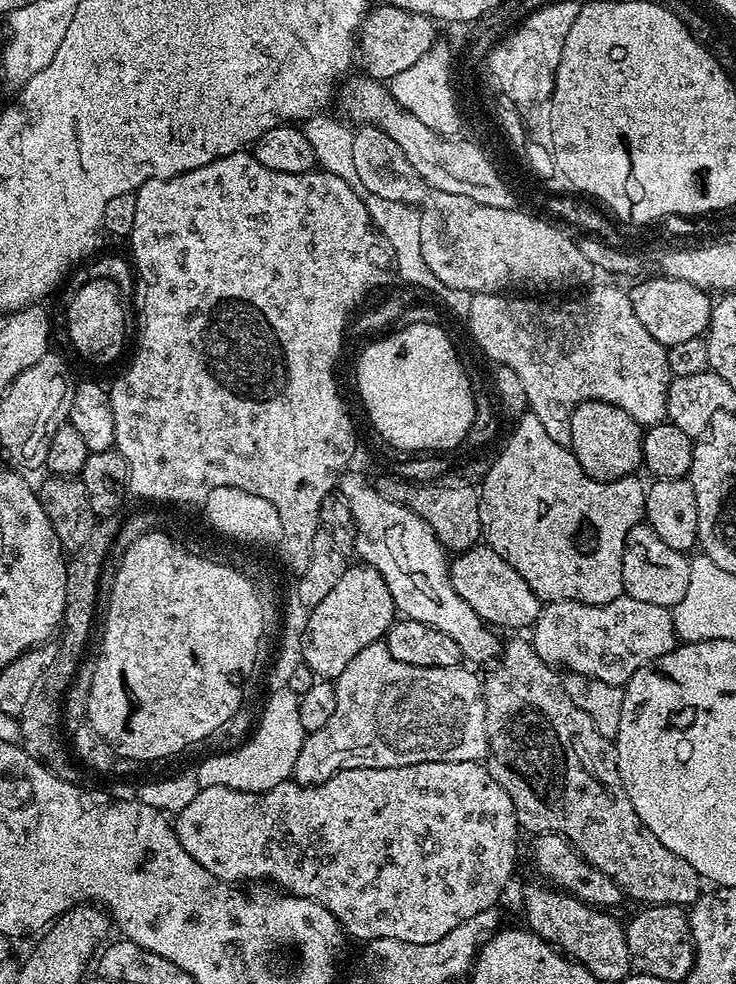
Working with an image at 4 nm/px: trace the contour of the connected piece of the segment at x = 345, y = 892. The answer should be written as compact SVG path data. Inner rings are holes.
M422 762L397 768L351 768L335 772L321 784L285 782L265 792L230 790L226 786L200 788L189 805L175 813L174 827L182 850L186 850L186 854L190 854L190 858L194 858L198 866L210 870L214 878L225 882L267 882L293 896L310 898L321 904L349 937L357 936L360 942L398 938L398 942L419 944L438 942L438 938L446 938L446 934L450 934L454 926L474 918L474 914L482 914L487 908L496 908L499 905L500 895L503 894L504 887L512 876L512 867L516 864L516 832L518 833L510 794L506 794L506 790L498 786L487 767L480 762Z

